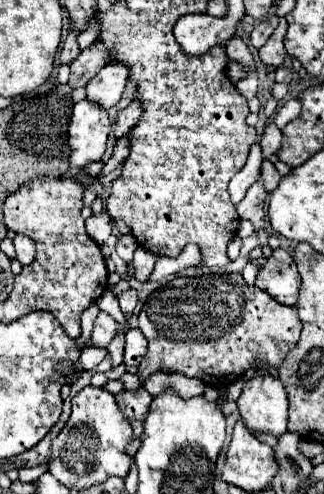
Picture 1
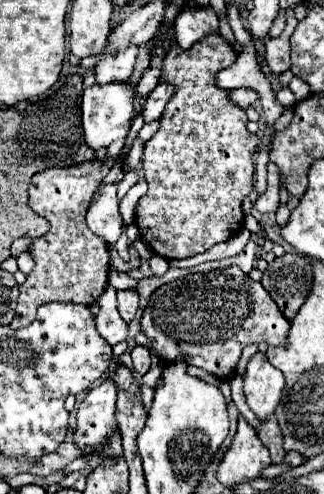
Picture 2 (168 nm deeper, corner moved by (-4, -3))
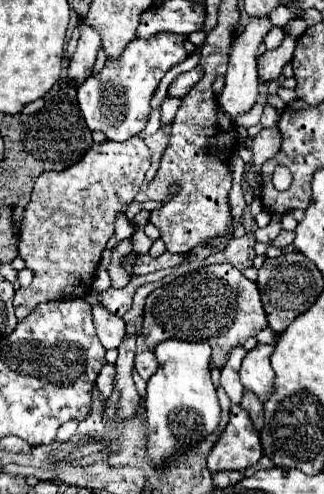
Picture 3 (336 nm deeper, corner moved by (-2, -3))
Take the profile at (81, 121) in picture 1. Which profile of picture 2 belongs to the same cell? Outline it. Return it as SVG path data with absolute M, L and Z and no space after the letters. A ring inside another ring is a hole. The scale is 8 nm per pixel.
M109 82L109 84L93 84L83 92L83 128L89 148L99 150L107 148L115 138L125 138L131 128L131 120L135 114L135 90L137 82Z

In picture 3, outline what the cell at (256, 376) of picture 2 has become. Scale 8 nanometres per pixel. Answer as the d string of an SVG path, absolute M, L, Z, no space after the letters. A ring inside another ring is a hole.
M255 346L247 352L241 366L241 384L257 394L261 402L267 402L267 398L275 392L275 374L269 364L271 352L273 346Z

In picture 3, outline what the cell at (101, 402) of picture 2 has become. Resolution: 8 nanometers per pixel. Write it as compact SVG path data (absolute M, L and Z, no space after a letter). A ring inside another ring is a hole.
M105 364L99 372L99 376L97 376L95 386L97 386L99 394L103 396L103 400L107 400L113 392L113 376L115 376L115 366L113 364Z

